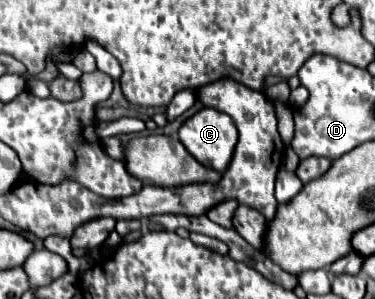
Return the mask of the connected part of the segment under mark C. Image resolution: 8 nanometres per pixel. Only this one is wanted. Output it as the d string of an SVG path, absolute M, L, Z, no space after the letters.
M213 108L199 110L179 128L179 140L191 156L221 174L229 166L237 136L233 120Z

